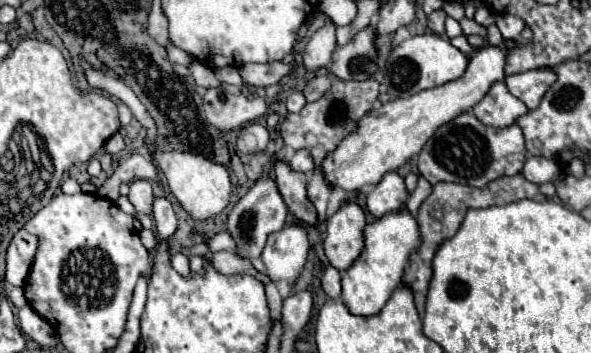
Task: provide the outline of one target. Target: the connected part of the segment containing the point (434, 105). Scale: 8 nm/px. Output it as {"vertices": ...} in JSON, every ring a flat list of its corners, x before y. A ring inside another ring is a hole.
{"vertices":[[483,45,475,49,475,53,471,53,467,71,459,79,419,91,417,95,405,99,389,101,379,109,367,113,363,119,359,119,357,131,345,137,339,147,323,161,325,179,333,187,343,187,347,191,361,189,363,185,377,185,387,171,395,171,411,157,419,155,437,127,449,123,465,111,471,111,485,97,495,81,505,79,503,67,507,53,509,49,503,45]]}

